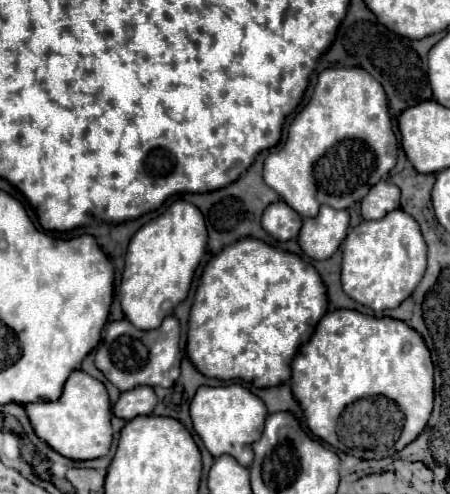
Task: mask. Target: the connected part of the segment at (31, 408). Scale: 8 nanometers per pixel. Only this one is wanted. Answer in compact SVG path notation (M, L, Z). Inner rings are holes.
M73 371L63 387L63 393L57 401L47 403L29 403L25 411L31 419L31 425L39 439L43 439L49 447L59 451L63 457L85 461L107 455L111 447L111 403L107 397L107 389L101 381L93 379L83 371Z

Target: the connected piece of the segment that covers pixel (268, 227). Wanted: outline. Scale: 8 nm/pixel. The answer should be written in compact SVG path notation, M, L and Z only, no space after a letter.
M285 201L271 203L261 219L263 229L279 241L289 241L297 237L301 223L303 223L301 215L297 215L297 211L293 211Z

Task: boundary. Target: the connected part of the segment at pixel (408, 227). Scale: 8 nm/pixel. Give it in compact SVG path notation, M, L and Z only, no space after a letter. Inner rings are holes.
M395 209L379 221L361 221L349 229L343 241L343 291L373 311L393 309L415 291L425 273L425 263L427 247L419 223L411 215L405 215L405 211Z

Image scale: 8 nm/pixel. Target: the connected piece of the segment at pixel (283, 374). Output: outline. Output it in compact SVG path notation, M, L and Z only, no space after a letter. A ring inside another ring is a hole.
M239 239L217 253L203 269L187 331L187 355L191 363L207 377L243 379L255 387L273 387L287 383L291 377L291 361L301 345L305 345L319 319L327 313L327 287L315 267L299 255L279 251L259 239Z

